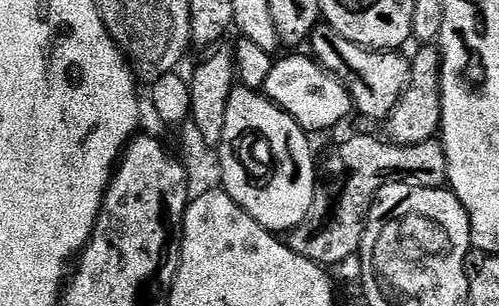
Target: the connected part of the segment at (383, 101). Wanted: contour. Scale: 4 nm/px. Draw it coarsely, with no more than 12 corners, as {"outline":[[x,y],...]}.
{"outline":[[325,24],[309,53],[366,118],[390,117],[409,57],[367,50]]}

